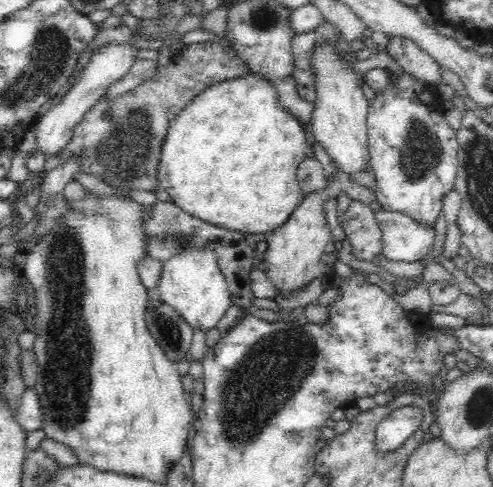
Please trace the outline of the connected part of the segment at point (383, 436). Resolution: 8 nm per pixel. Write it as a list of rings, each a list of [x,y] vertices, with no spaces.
[[[408,405],[393,410],[376,428],[375,445],[380,452],[394,450],[422,422],[422,409]]]

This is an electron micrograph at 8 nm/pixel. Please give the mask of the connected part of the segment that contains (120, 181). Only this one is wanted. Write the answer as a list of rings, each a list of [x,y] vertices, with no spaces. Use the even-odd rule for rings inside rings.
[[[205,42],[186,44],[169,63],[160,68],[160,72],[152,78],[145,80],[142,84],[135,86],[132,90],[126,92],[122,96],[113,99],[102,99],[94,104],[82,121],[74,126],[72,139],[65,147],[67,154],[78,155],[78,157],[86,157],[81,170],[92,174],[92,176],[103,180],[106,185],[124,190],[136,191],[138,195],[151,198],[156,188],[159,186],[157,180],[158,166],[161,158],[164,139],[166,139],[169,122],[177,118],[182,109],[204,88],[220,82],[220,80],[228,80],[228,78],[238,78],[244,74],[250,73],[249,66],[246,61],[242,60],[232,47],[226,47],[222,43]],[[104,112],[110,112],[110,120],[104,118]]]

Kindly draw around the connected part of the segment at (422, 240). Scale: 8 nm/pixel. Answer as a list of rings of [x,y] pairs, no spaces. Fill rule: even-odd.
[[[380,210],[375,214],[382,231],[382,254],[388,260],[414,262],[433,252],[436,229],[424,226],[415,218],[396,212]]]

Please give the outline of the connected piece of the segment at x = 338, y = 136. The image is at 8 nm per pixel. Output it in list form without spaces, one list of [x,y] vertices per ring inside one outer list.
[[[318,43],[313,54],[313,73],[317,95],[310,120],[310,137],[320,144],[332,158],[338,170],[351,177],[358,172],[368,172],[370,149],[368,149],[367,108],[368,101],[360,84],[363,77],[356,77],[347,59],[341,60],[338,51],[328,43]]]

